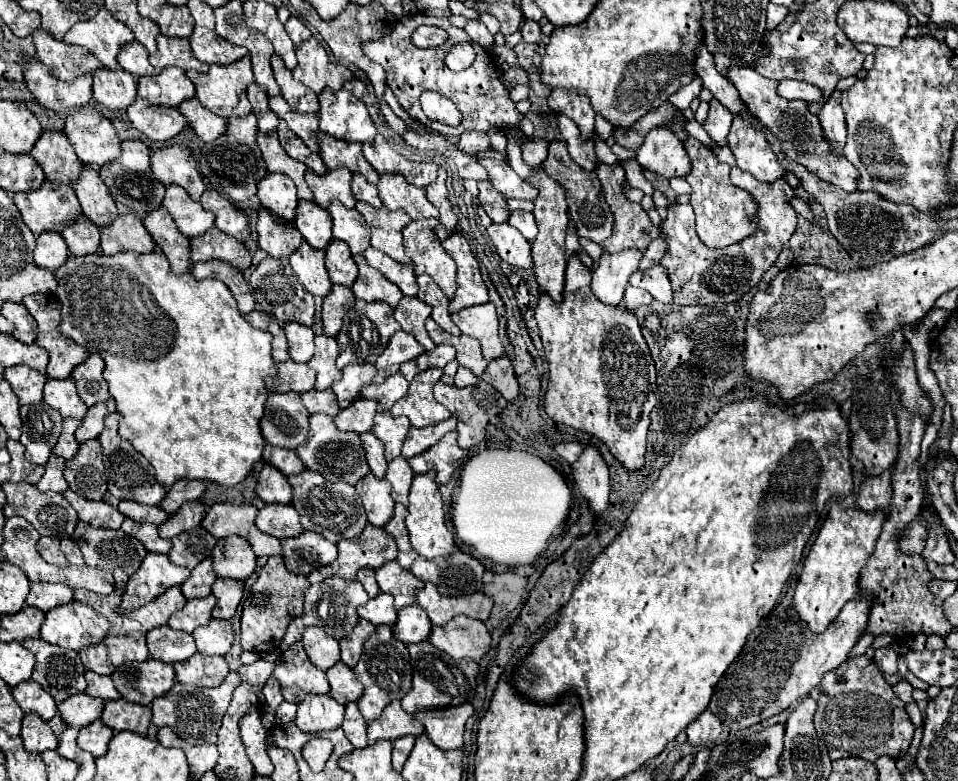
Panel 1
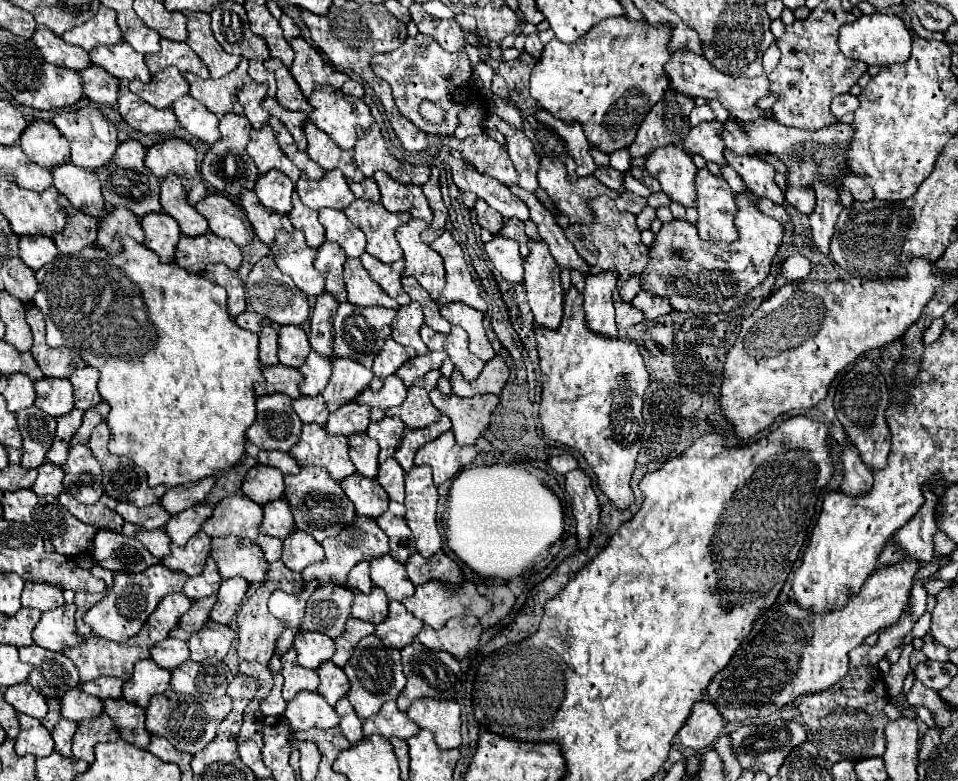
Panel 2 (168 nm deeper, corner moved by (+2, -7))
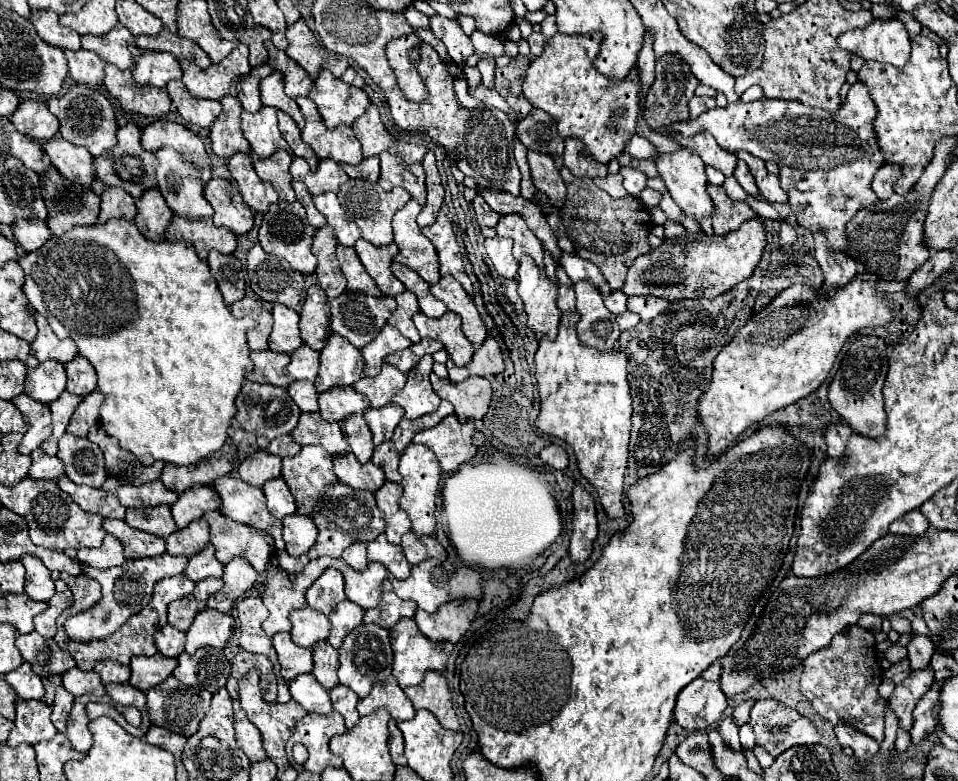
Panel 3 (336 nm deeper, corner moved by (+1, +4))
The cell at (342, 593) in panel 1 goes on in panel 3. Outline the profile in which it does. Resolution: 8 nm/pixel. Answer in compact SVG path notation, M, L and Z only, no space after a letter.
M326 569L306 591L306 603L324 615L330 615L344 599L344 577L336 569Z

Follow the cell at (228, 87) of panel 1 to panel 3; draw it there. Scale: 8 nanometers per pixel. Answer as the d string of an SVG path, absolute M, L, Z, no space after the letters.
M238 45L222 63L210 65L208 69L200 69L196 63L180 59L184 71L184 85L194 97L204 99L222 99L226 95L234 95L236 81L252 69L248 63L248 47Z

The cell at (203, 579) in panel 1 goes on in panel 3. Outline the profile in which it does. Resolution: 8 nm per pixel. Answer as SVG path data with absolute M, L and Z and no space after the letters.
M210 543L198 555L190 557L184 575L188 579L192 579L194 583L202 581L206 577L222 577L222 563L216 559L214 549L212 549Z

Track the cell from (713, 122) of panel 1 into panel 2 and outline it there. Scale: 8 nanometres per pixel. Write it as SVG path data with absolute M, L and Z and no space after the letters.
M717 120L691 128L683 140L683 150L689 154L699 154L707 162L727 166L727 160L723 156L723 140L719 140L719 128L723 128L723 124Z

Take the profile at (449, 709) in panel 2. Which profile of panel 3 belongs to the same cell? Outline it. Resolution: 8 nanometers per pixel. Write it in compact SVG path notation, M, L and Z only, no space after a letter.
M436 671L426 673L426 677L420 685L406 687L404 693L412 701L414 709L426 709L426 711L436 715L438 723L444 729L460 731L460 723L458 723L456 713L452 709L450 687L448 687L446 679L440 673L436 673Z

